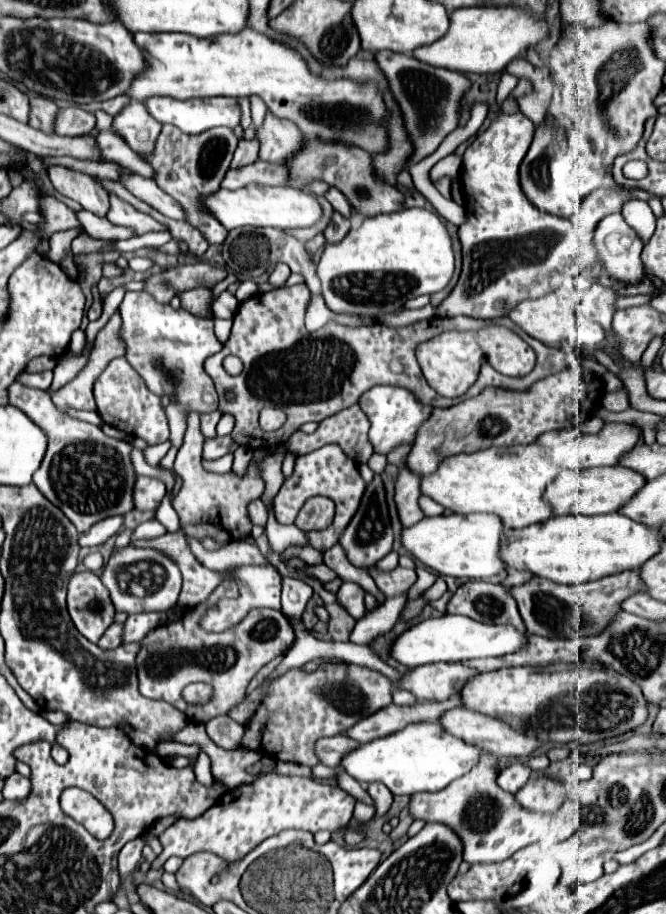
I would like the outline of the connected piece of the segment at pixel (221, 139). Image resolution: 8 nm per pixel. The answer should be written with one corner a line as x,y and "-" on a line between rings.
164,125
162,133
154,143
154,151
150,155
142,155
142,159
150,163
150,167
154,169
154,181
158,183
158,187
170,193
182,205
182,209
186,211
186,221
192,227
196,227
210,245
224,243
228,231
212,215
204,213
198,207
198,199
202,195
210,195
212,191
220,189
220,183
230,167
236,145
238,145
238,137
234,135
232,129
216,127
204,131
202,135
186,135
176,127

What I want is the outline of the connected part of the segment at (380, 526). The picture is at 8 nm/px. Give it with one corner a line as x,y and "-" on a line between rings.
376,475
374,481
368,483
368,487
366,487
366,493
362,497
362,503
360,503
356,515
352,517
352,521
340,535
340,545
352,565
356,565
360,569
370,569
392,551
392,541
394,541
394,533
390,527
388,505
384,499
384,485
382,485
380,475

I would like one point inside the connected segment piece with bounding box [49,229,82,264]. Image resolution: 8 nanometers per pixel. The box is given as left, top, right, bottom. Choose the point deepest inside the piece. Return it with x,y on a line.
60,243

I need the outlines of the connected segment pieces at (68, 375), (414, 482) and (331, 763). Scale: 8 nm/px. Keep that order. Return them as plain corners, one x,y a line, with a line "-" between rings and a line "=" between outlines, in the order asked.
82,355
82,357
64,357
64,359
60,359
58,367
54,369
54,383
50,385
48,392
52,393
56,391
56,389
64,387
68,381
72,381
72,379
78,375
78,371
86,365
86,361
88,361
88,355
=
406,465
398,467
398,477
394,485
394,503
398,507
398,517
404,527
410,527
424,517
422,509
418,507
418,497
420,497
418,475
414,475
=
326,737
326,739
318,739
316,745
316,755
318,761
326,767
338,767
338,761
348,753
348,747
358,747
360,743
350,741
348,737

